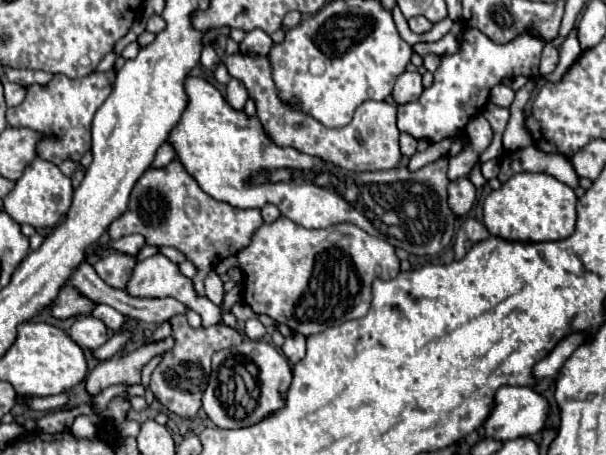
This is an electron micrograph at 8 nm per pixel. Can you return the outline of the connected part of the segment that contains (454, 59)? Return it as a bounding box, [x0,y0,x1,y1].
[399,28,545,142]

